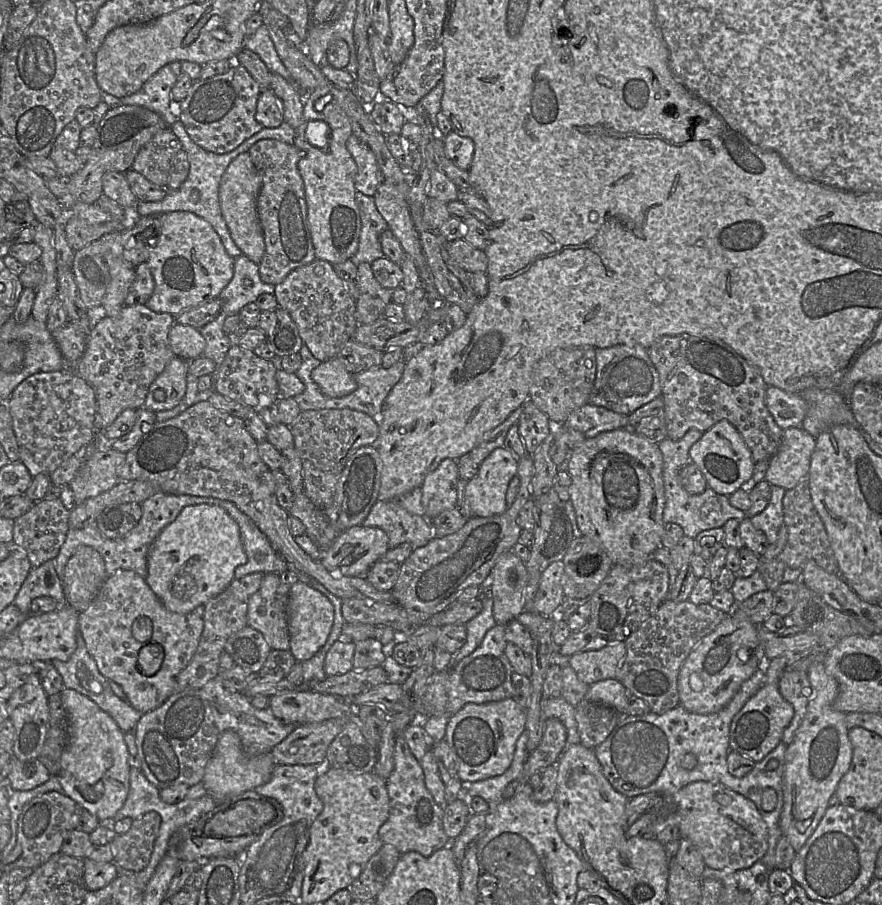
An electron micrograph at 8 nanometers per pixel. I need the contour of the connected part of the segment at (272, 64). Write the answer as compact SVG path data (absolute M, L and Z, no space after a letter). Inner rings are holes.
M264 24L258 27L253 34L246 37L245 47L257 53L272 73L279 74L286 80L292 81L289 71L275 49L268 28Z

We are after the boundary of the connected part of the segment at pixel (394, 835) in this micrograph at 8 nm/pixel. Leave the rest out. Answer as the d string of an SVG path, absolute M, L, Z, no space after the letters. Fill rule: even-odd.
M403 733L396 735L394 769L386 781L389 796L389 816L378 835L384 844L394 846L401 854L418 852L424 857L447 847L451 840L443 830L443 806L436 804L425 786L420 762L411 753Z

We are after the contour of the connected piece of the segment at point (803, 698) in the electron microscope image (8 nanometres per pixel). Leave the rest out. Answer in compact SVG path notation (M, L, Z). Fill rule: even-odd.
M788 665L780 676L779 691L782 697L794 708L793 719L782 736L782 743L789 746L806 714L808 702L812 698L812 687L808 673Z

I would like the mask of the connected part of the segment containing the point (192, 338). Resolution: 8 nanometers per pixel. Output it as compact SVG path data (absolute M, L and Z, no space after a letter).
M175 322L168 338L174 355L186 361L203 356L206 342L198 329Z

